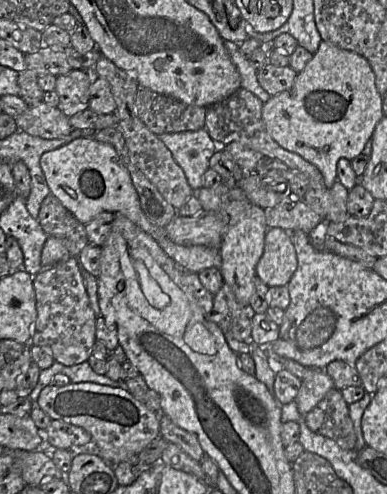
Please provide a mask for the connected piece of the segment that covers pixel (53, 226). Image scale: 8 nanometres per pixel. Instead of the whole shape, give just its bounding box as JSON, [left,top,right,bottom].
[37,194,89,256]

